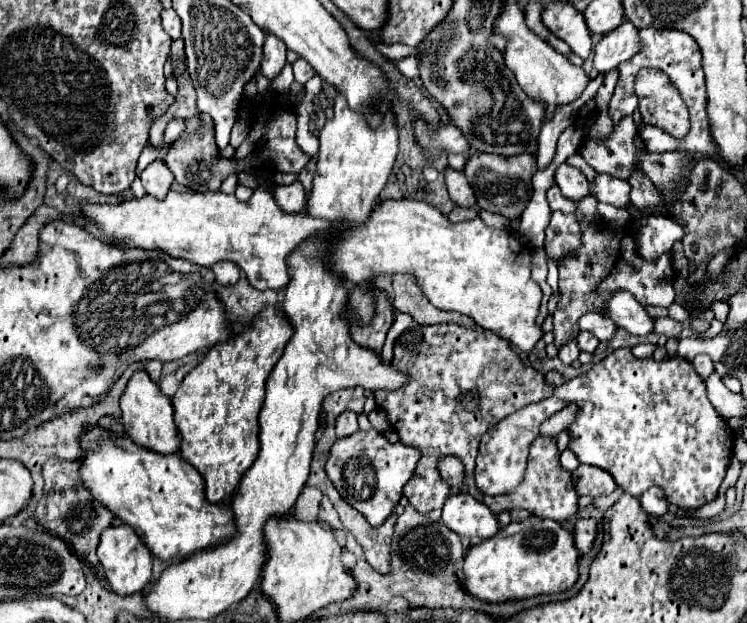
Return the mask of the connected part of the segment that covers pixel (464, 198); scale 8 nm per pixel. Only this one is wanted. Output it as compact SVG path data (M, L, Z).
M447 168L445 180L447 180L449 196L451 196L451 200L453 200L457 206L463 206L463 208L475 208L475 206L477 206L475 194L473 194L471 186L467 184L463 172L455 172L455 170Z

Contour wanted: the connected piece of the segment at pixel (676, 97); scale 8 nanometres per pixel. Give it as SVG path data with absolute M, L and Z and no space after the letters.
M651 68L641 70L635 78L635 94L639 96L639 110L641 110L641 116L643 116L645 124L659 126L665 132L669 132L671 136L685 136L687 134L689 112L687 112L687 106L683 104L683 98L679 94L679 90L671 84L667 74L659 72L659 70L651 70Z

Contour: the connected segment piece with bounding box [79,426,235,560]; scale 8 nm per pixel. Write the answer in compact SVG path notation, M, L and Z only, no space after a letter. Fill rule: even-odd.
M99 426L87 428L79 438L83 448L81 480L93 500L103 502L121 522L127 522L161 560L183 560L197 550L225 542L233 536L233 514L227 506L205 500L201 474L179 454L157 454L129 440L113 436Z

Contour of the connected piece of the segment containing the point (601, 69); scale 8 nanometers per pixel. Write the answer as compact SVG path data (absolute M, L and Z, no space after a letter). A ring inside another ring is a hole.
M625 20L619 28L615 28L613 32L605 34L599 40L599 44L595 46L593 68L599 74L607 74L625 60L629 60L637 50L639 50L637 28L629 20Z

